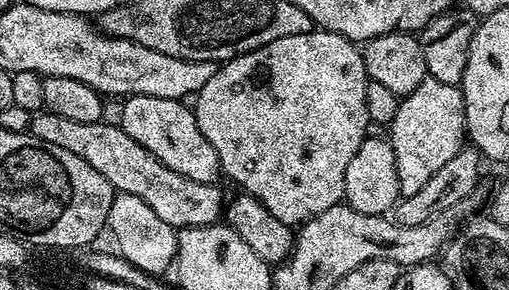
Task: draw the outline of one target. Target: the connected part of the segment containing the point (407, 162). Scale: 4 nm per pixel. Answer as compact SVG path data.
M426 77L416 92L405 95L388 127L388 139L395 153L396 177L401 197L413 196L443 164L456 156L467 141L466 109L459 87Z

